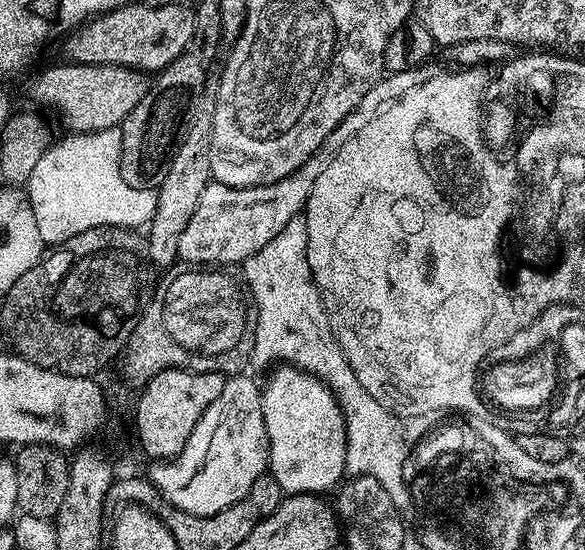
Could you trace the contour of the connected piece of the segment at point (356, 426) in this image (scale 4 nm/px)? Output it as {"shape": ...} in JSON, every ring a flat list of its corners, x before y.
{"shape":[[304,216,293,217,291,223,287,223,287,227,283,227,283,231,279,231,279,235,275,235,275,239,267,243,267,247,263,247,263,251,255,251,255,255,244,261,243,269,246,277,244,280,248,282,247,292,257,310,252,364,273,367,284,363,313,377,320,377,321,382,335,395,345,420,346,474,349,477,373,477,384,489,397,489,397,477,401,477,401,449,405,449,401,437,402,418,396,413,390,413,387,407,375,400,371,391,367,391,367,387,363,387,363,383,355,379,355,371,351,371,347,359,341,354,325,304,321,301,317,284,313,282,311,267,307,263,307,223]]}

